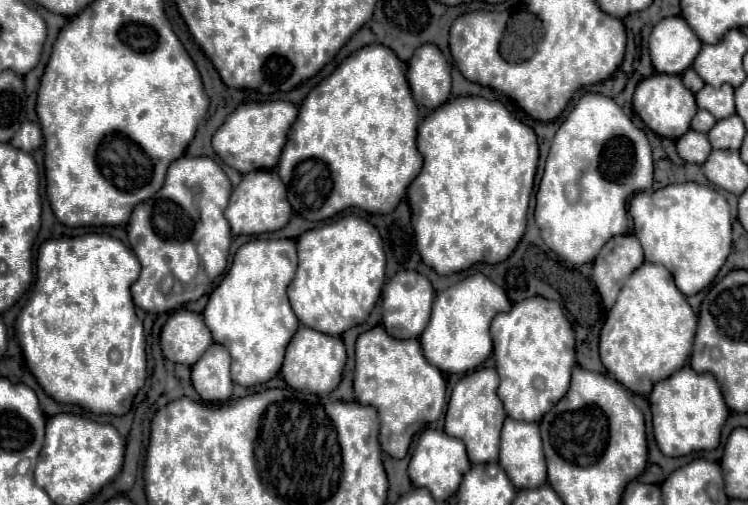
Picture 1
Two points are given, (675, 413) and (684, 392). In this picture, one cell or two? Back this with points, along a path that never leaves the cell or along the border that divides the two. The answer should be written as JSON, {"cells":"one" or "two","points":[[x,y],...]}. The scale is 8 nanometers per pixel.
{"cells":"one","points":[[684,403]]}

